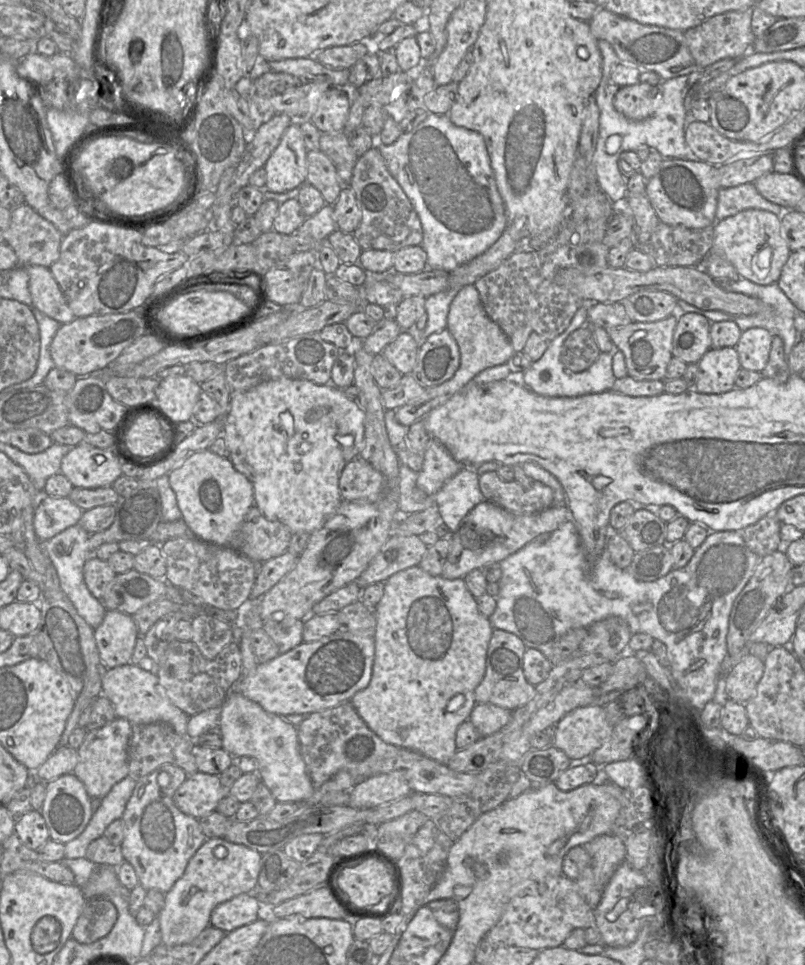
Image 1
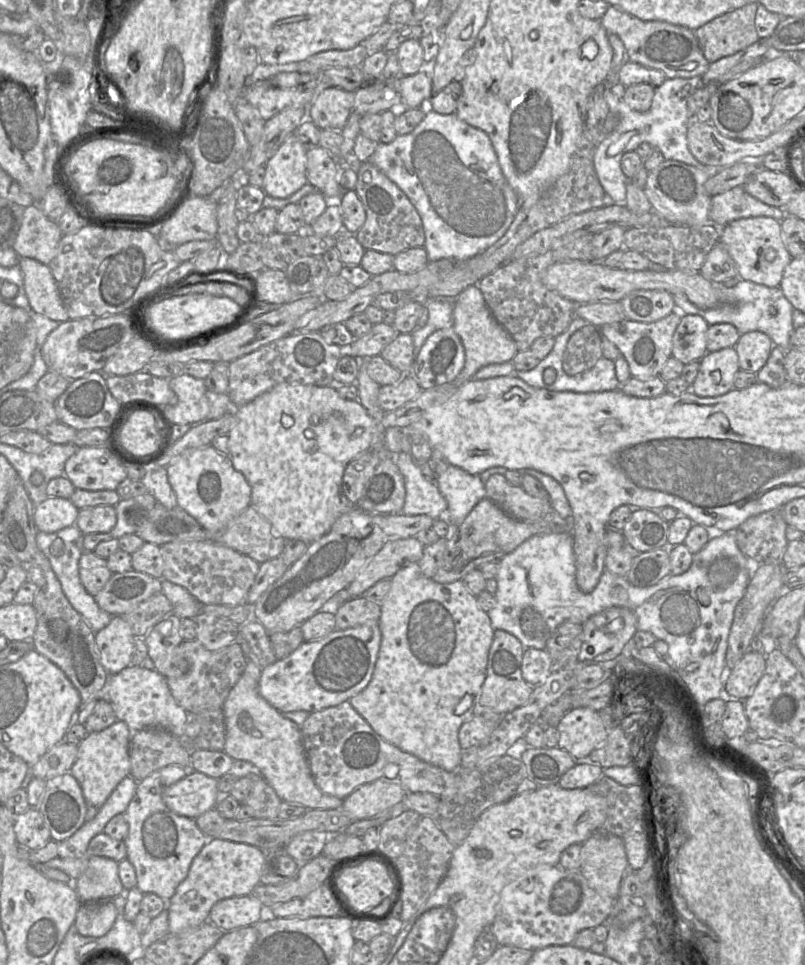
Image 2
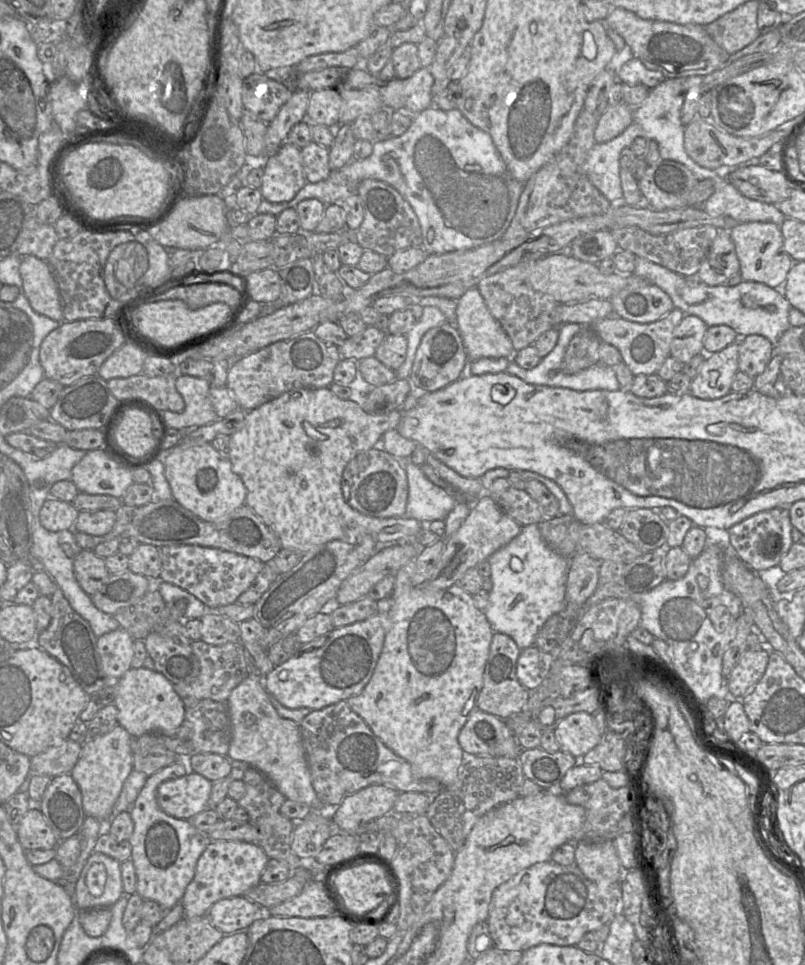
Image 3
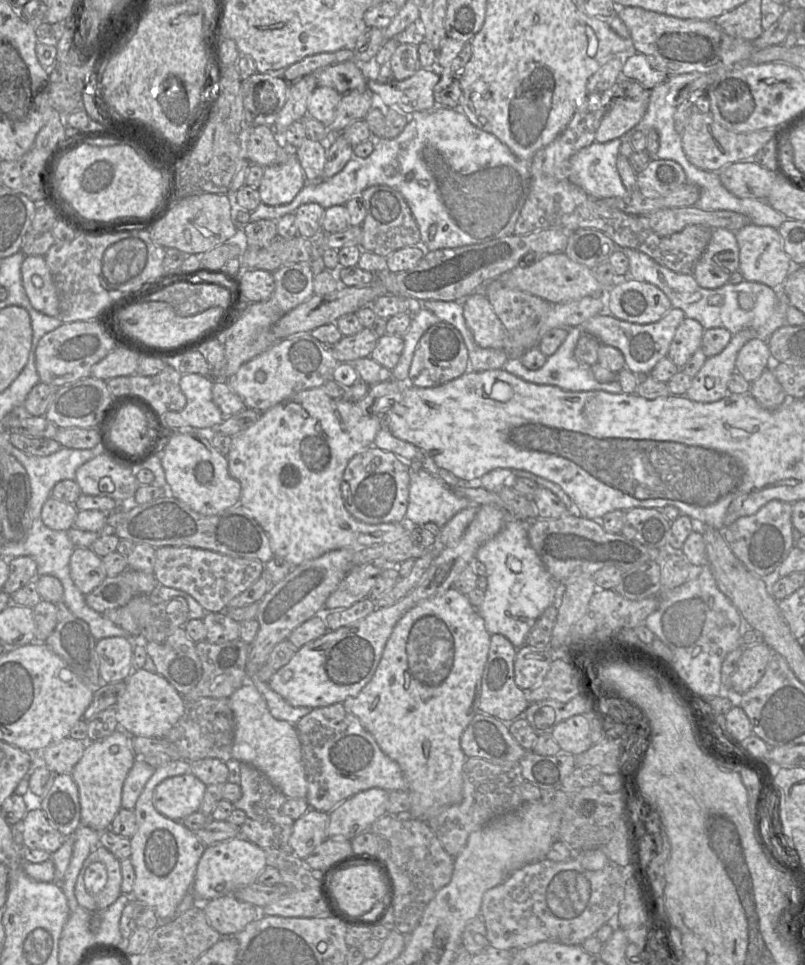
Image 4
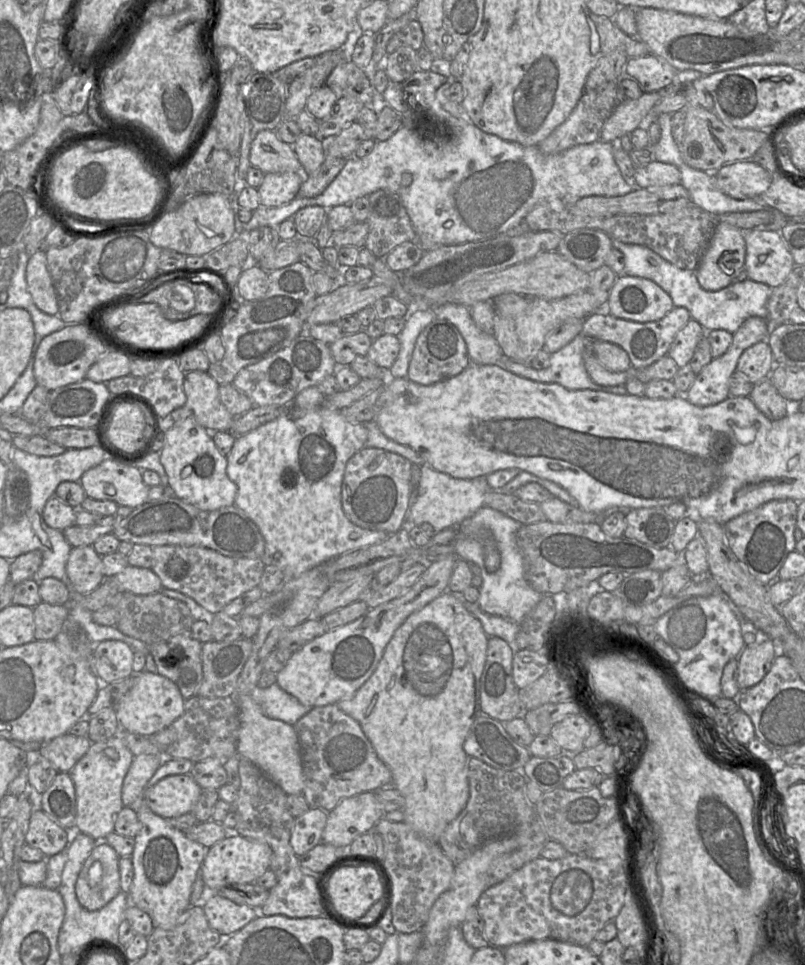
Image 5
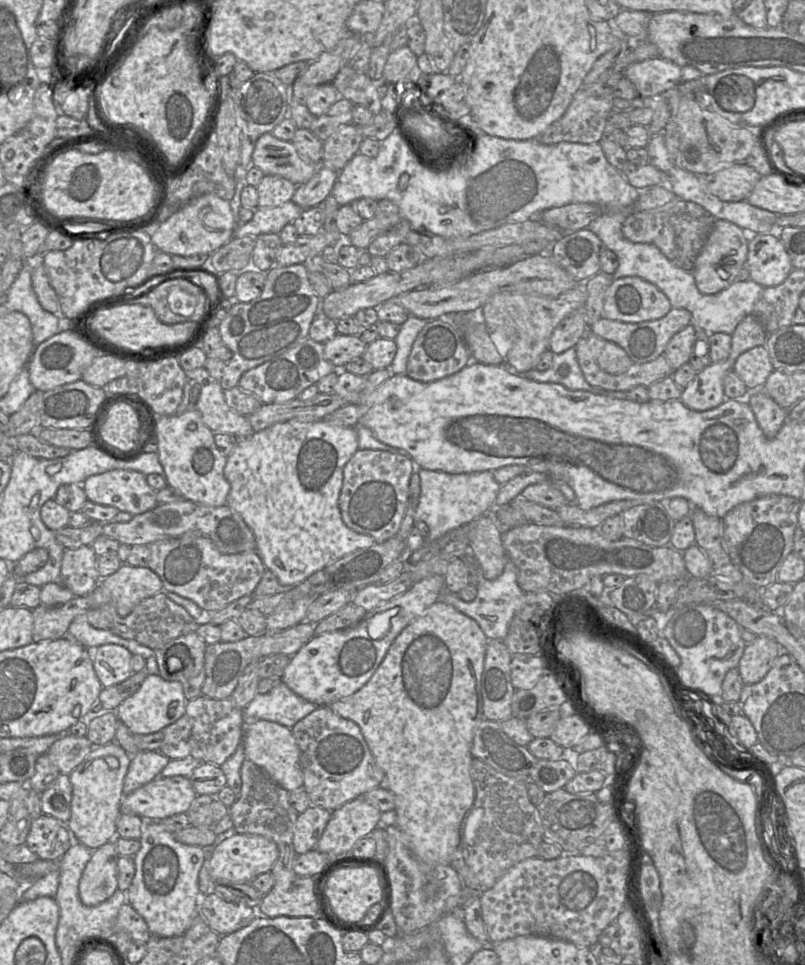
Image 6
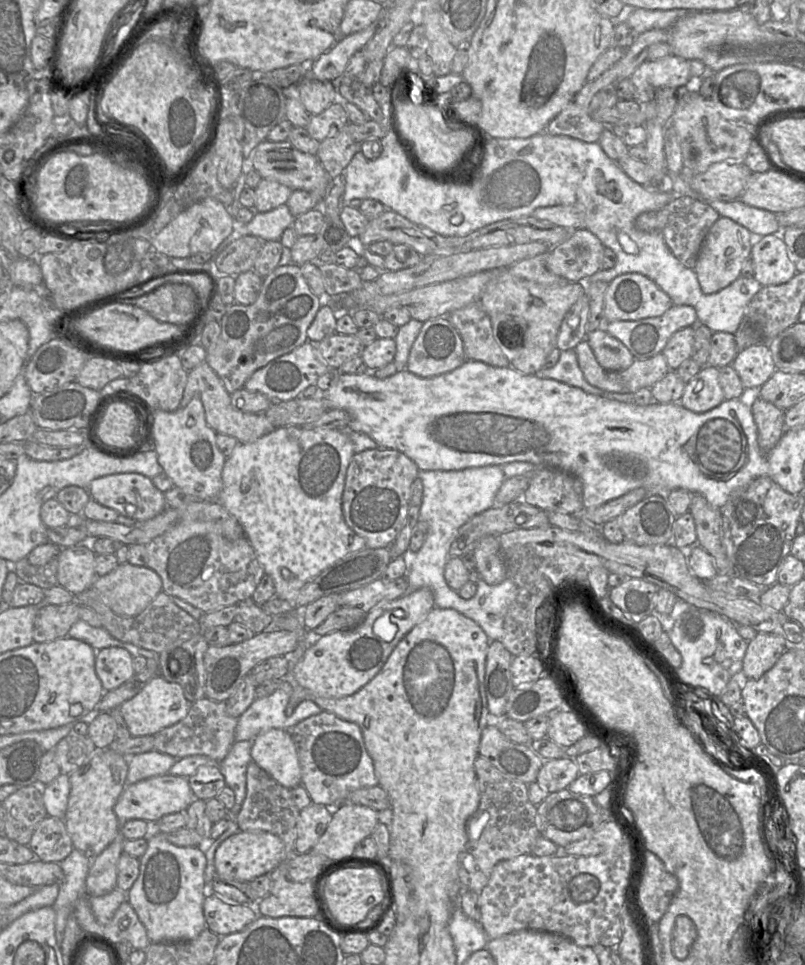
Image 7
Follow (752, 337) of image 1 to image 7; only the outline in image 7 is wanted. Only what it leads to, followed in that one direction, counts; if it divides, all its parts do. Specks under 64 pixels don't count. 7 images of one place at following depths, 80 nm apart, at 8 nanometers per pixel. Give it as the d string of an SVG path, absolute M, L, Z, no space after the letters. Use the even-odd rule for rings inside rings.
M764 342L739 351L731 365L745 389L760 388L776 371L771 351Z

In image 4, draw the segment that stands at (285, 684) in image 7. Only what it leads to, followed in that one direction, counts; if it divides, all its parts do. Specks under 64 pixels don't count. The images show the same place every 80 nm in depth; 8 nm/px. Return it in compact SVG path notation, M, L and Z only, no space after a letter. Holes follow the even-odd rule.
M257 674L250 675L248 682L252 683L263 695L271 715L277 720L288 721L293 725L297 725L302 717L314 709L310 707L292 706L283 697L272 690L267 682L263 682L259 679Z

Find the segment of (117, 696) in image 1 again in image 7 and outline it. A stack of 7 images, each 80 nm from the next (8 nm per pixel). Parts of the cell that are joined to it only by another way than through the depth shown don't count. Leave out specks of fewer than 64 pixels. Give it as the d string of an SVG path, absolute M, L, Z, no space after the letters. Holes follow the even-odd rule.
M156 675L147 682L137 695L124 702L119 710L130 734L136 737L155 735L162 729L178 723L187 716L191 704L186 699L180 684L170 683L161 675Z

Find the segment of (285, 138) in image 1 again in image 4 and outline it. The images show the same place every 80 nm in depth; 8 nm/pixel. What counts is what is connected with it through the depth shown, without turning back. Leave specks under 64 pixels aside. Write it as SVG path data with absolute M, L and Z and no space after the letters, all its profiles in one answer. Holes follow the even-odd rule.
M291 150L283 162L264 167L258 187L260 200L270 206L289 204L306 183L300 162Z

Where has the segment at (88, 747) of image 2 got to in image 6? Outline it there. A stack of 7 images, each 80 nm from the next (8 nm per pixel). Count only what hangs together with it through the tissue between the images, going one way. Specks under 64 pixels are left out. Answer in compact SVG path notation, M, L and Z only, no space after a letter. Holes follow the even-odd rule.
M113 741L93 747L84 761L69 774L72 802L68 826L75 842L96 850L117 837L116 824L121 815L123 784L130 761L131 755Z

